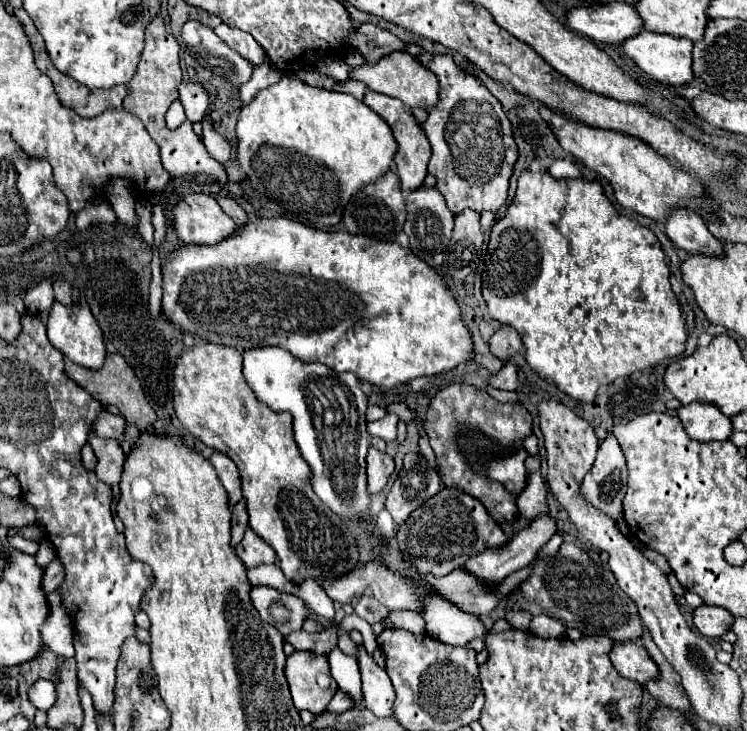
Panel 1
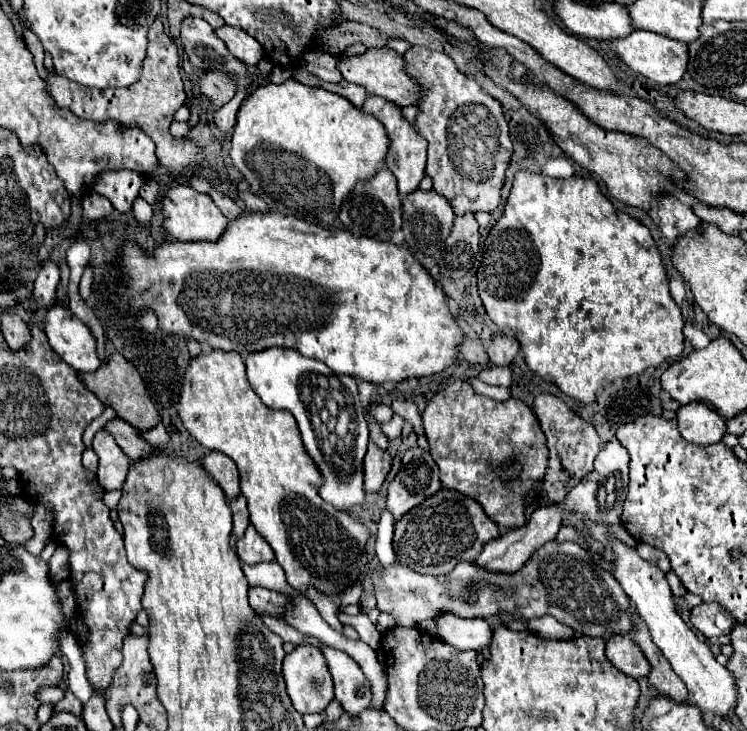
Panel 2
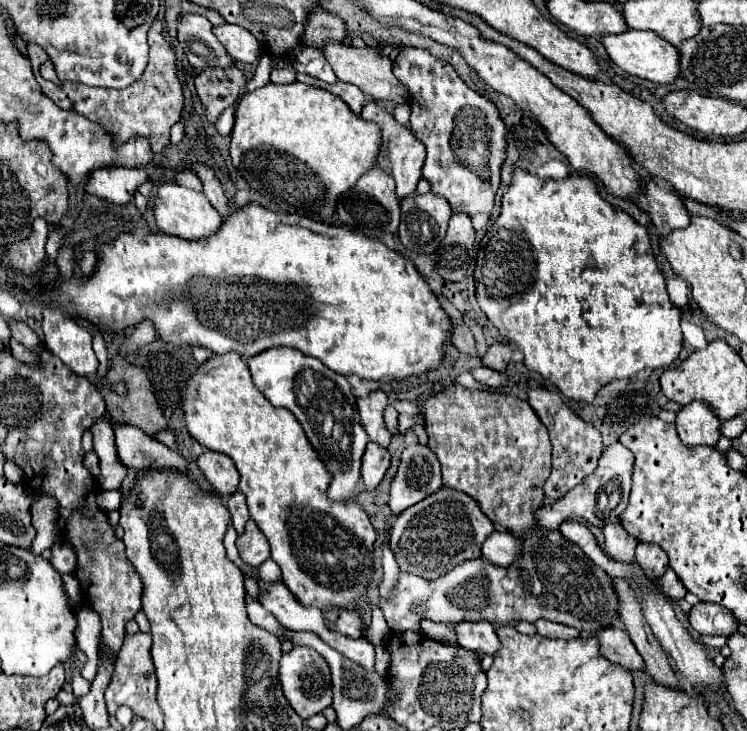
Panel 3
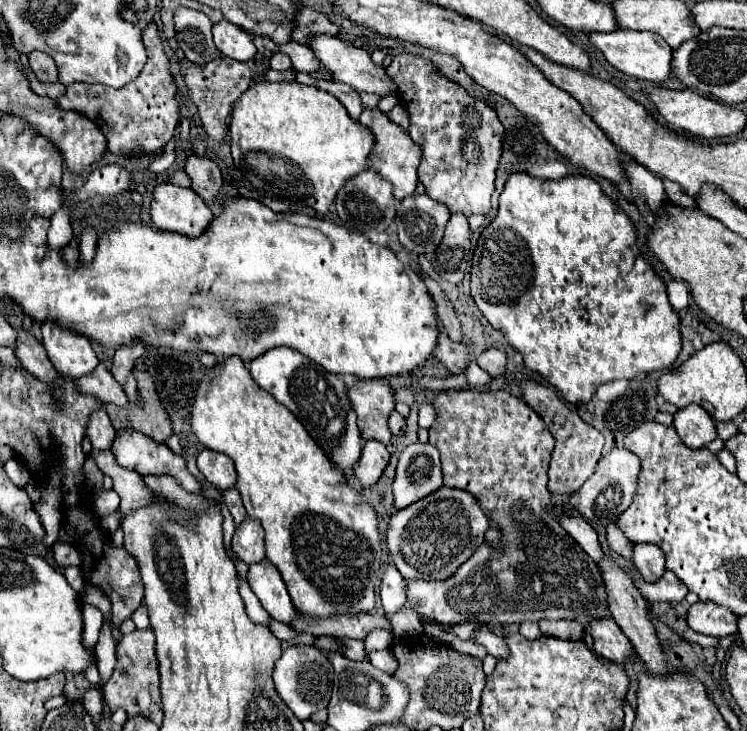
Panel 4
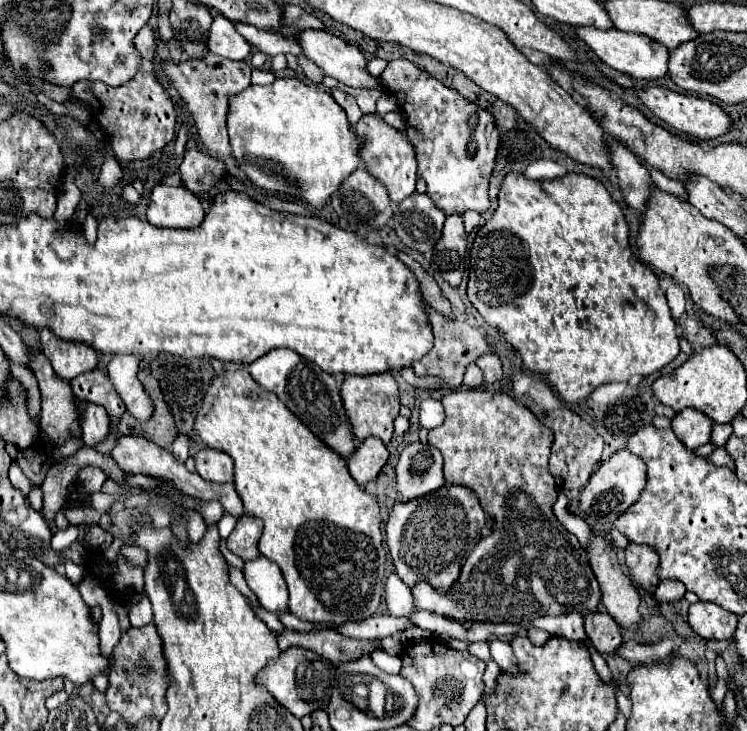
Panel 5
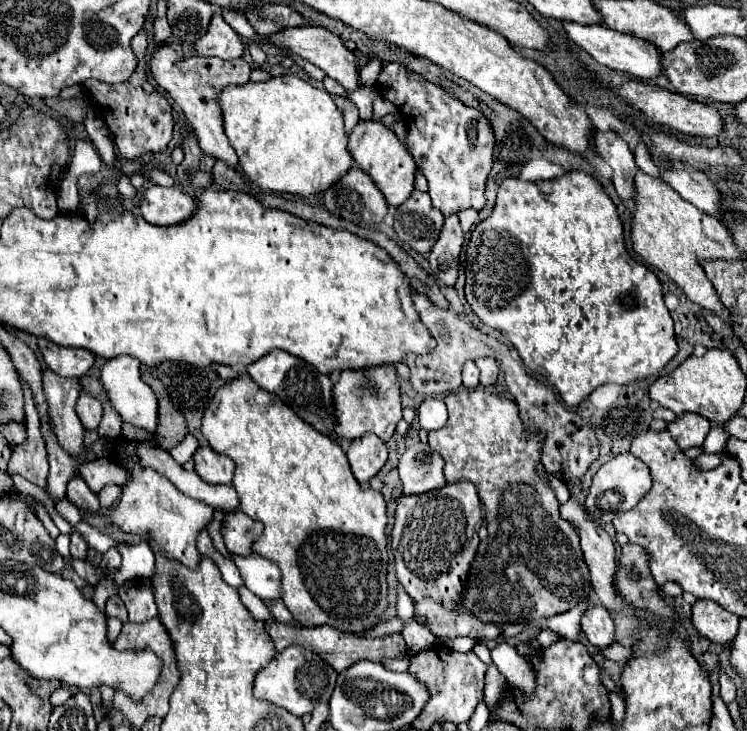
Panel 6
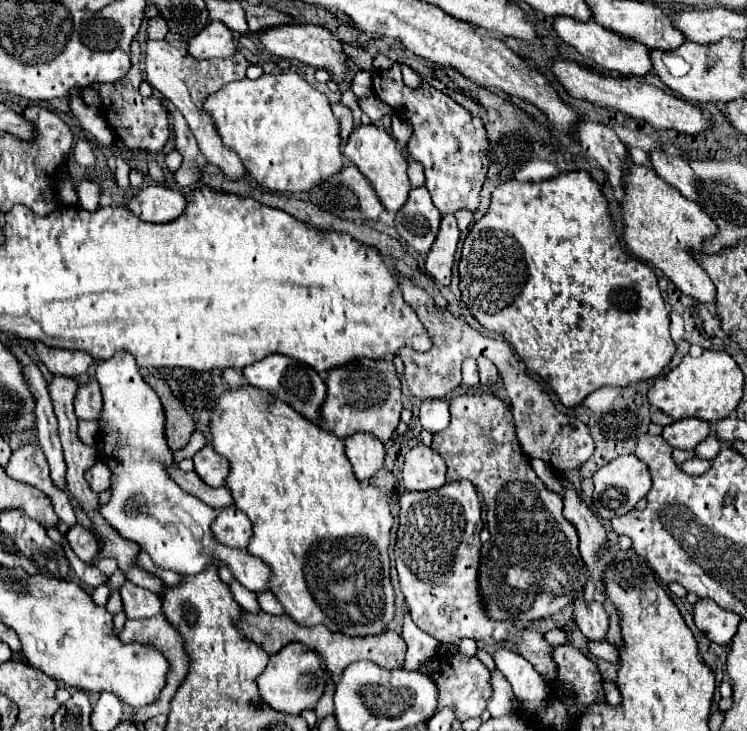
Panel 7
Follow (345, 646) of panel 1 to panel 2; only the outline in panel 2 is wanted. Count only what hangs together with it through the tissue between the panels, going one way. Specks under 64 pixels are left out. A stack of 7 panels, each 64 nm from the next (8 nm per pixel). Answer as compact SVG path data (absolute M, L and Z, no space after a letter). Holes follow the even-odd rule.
M262 562L258 566L242 564L242 570L244 570L250 586L264 586L264 588L276 590L280 594L288 594L288 596L302 596L302 592L298 592L296 588L290 588L290 584L286 584L284 572L276 562ZM310 588L310 602L318 608L318 612L322 614L322 618L336 630L336 632L342 632L342 624L338 618L338 610L340 606L334 602L332 596L318 596L318 592L314 592L314 588Z

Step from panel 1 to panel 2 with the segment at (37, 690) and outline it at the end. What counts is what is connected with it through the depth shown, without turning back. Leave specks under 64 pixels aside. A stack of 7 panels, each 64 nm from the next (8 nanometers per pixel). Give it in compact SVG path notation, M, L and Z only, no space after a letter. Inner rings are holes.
M42 686L36 692L36 700L40 704L56 704L60 698L62 698L62 688L58 686Z

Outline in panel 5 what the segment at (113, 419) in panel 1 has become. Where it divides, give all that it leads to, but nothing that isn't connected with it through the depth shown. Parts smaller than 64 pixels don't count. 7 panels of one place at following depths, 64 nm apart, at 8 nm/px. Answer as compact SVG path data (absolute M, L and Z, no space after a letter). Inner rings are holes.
M122 436L114 450L112 450L112 458L118 462L118 466L130 474L148 474L148 476L158 476L158 478L166 478L170 482L174 482L176 488L180 488L182 492L190 494L190 496L196 496L200 500L220 500L224 510L228 514L232 514L234 518L240 518L244 514L244 506L242 506L242 500L238 496L238 492L234 490L234 484L212 484L212 482L206 482L200 474L192 474L186 470L186 466L182 462L178 462L174 458L174 454L162 446L156 446L152 444L150 440L142 440L142 436Z

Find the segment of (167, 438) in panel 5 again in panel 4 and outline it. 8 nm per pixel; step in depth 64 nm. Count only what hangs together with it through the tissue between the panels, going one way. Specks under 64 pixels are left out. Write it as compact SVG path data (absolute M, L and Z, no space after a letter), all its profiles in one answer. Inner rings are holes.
M134 370L134 378L138 382L140 402L126 406L106 404L106 412L116 430L132 428L150 436L156 442L166 442L166 438L172 434L172 426L164 406L158 400L154 380L148 372L142 370Z

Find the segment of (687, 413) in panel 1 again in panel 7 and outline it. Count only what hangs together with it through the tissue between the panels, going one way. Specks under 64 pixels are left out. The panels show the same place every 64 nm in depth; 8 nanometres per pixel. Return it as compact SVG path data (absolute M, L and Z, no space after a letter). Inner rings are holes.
M686 418L686 420L672 422L662 432L666 442L680 450L694 450L708 434L710 434L708 422L698 420L698 418Z

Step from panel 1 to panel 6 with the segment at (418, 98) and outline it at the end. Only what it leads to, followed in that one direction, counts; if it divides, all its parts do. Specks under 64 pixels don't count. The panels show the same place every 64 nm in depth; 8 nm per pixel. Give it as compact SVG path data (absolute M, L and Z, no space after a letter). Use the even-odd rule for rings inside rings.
M300 26L300 28L286 28L274 36L270 36L270 40L282 48L284 52L292 52L302 56L304 60L316 64L318 68L322 68L326 72L326 76L338 80L346 90L356 90L360 86L360 70L358 70L358 54L348 50L344 46L344 42L334 36L330 30L320 28L320 26Z

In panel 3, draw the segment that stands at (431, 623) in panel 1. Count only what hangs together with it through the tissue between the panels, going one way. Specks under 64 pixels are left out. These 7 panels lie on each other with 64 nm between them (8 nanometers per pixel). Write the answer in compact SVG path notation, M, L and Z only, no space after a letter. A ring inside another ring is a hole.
M466 622L454 624L456 642L464 650L474 650L480 654L494 654L498 650L498 636L490 622Z

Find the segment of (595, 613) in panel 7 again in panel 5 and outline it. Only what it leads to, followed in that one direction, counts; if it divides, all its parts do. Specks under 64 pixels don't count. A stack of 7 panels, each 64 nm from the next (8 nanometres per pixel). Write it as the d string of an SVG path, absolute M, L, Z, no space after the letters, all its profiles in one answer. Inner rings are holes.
M608 612L588 614L584 618L584 628L586 628L586 634L592 640L594 648L600 654L616 656L618 648L624 644L624 636Z

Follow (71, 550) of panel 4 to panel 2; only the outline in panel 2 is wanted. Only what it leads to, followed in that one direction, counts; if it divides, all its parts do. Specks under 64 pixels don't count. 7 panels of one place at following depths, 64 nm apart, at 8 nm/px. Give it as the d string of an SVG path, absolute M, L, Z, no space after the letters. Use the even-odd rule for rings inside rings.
M58 546L54 556L50 558L50 580L54 586L58 586L60 582L64 582L70 574L70 568L68 568L68 552L64 546Z

